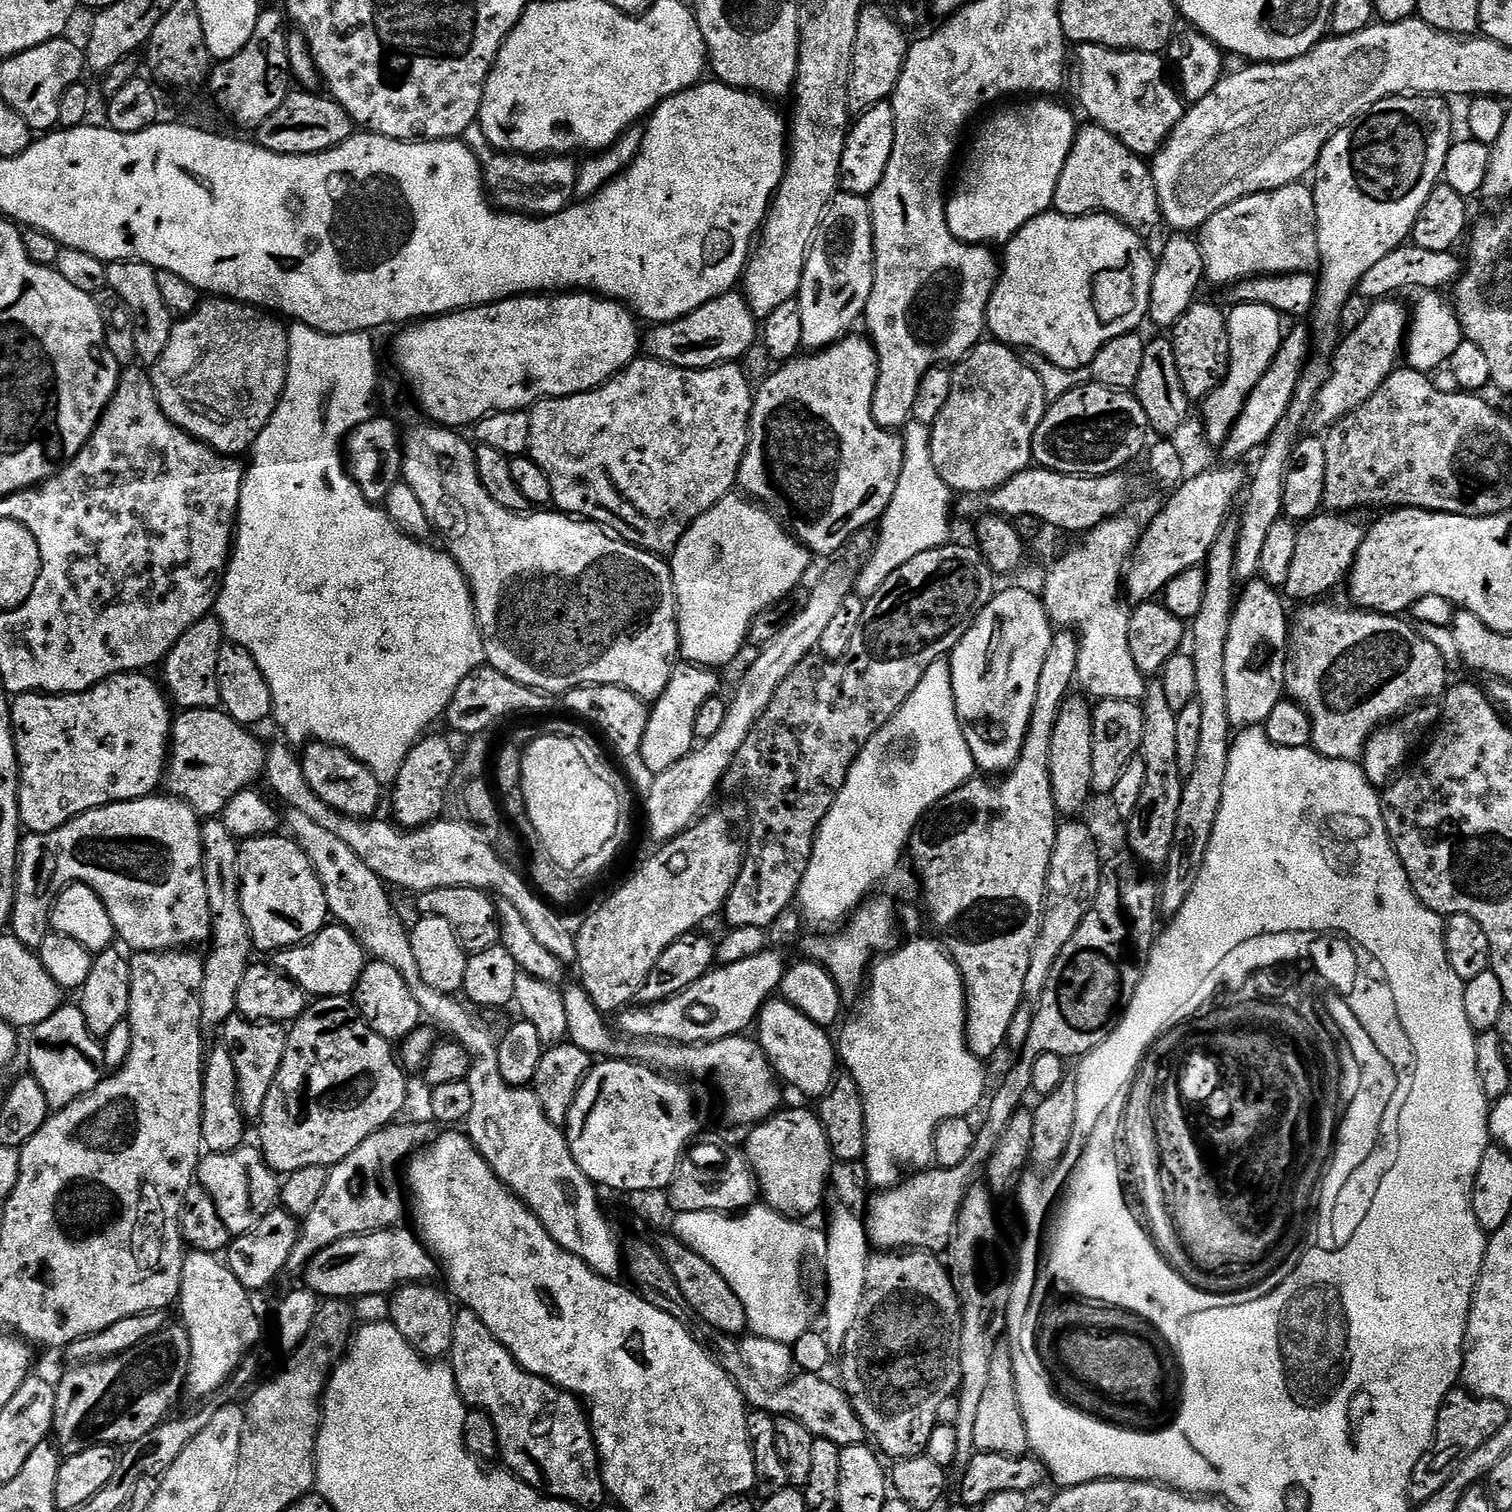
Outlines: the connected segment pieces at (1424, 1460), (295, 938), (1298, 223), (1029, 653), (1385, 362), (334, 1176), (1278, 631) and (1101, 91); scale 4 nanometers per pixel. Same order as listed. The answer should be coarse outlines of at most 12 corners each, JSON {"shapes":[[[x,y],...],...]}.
{"shapes":[[[1463,1386],[1446,1394],[1408,1494],[1429,1500],[1510,1419]],[[287,835],[240,844],[240,901],[257,953],[317,936],[322,882]],[[1315,196],[1242,198],[1198,232],[1204,279],[1311,273]],[[997,591],[950,653],[977,769],[1016,765],[1054,625]],[[1377,299],[1341,339],[1310,424],[1327,430],[1397,367],[1410,312]],[[393,1122],[328,1168],[289,1269],[405,1223],[400,1159],[433,1125]],[[1263,578],[1239,589],[1226,638],[1233,729],[1285,699],[1290,612]],[[1075,49],[1087,119],[1155,156],[1186,111],[1165,57]]]}

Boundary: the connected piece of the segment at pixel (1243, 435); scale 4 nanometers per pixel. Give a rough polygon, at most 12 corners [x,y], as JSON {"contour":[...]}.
{"contour":[[1307,327],[1287,329],[1224,445],[1236,462],[1268,443],[1310,359]]}

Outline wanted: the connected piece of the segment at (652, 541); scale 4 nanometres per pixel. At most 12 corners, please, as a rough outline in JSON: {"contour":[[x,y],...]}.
{"contour":[[637,358],[530,409],[552,504],[661,558],[737,487],[754,384]]}

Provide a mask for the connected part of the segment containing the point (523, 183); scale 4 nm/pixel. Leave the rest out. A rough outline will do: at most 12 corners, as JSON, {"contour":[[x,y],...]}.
{"contour":[[492,154],[484,187],[497,209],[553,216],[576,196],[568,154]]}

